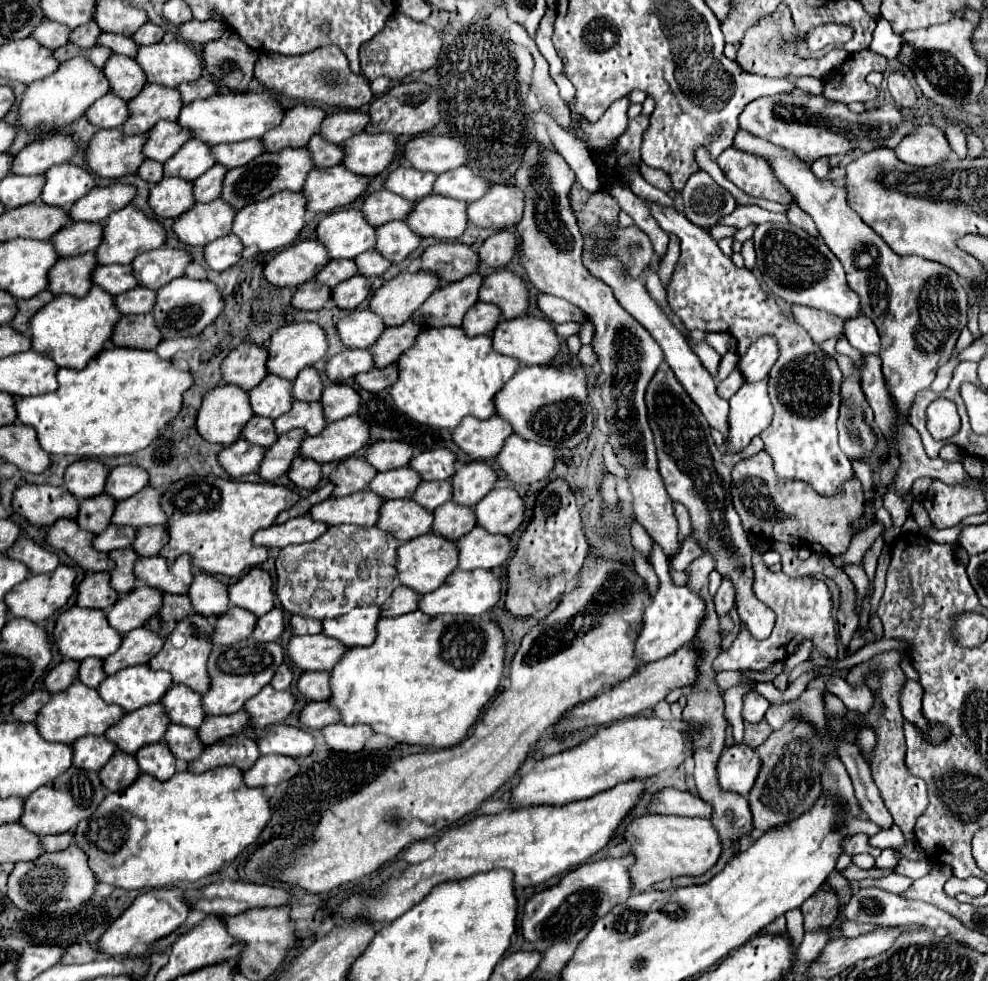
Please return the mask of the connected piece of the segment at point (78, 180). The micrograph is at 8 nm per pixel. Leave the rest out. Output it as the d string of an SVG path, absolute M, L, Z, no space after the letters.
M70 162L58 164L56 168L50 168L46 172L46 184L40 202L70 208L70 204L86 196L94 186L96 180L86 168L80 168Z

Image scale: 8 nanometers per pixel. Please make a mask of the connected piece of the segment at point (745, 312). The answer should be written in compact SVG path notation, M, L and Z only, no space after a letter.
M658 204L648 206L660 228L680 238L680 260L666 286L666 302L682 320L688 334L692 330L728 332L736 338L738 356L762 336L776 338L780 356L772 366L768 380L774 418L760 434L764 450L772 456L778 476L808 482L816 492L832 496L840 484L854 478L852 464L838 446L836 420L842 402L840 386L844 376L836 360L824 354L800 324L786 318L776 300L762 290L756 276L746 268L736 268L706 230L692 224L674 208L662 208Z

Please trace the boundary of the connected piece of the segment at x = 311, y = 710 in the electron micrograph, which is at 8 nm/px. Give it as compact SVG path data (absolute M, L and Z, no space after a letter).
M310 702L300 712L300 722L308 728L324 728L340 722L340 712L330 702Z

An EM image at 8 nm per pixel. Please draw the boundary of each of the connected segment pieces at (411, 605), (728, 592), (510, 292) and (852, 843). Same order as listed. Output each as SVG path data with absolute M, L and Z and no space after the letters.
M406 586L396 588L396 592L382 604L382 616L400 616L406 612L412 612L418 608L418 600L420 596L412 590L408 590Z
M722 580L722 586L718 590L718 594L714 596L714 604L716 604L716 612L718 616L726 616L732 606L734 606L734 592L732 592L732 582L730 580Z
M496 270L484 278L480 300L496 304L502 310L502 318L516 318L528 310L528 286L510 270Z
M856 834L856 836L852 836L852 838L842 840L842 850L844 850L846 854L862 854L862 852L868 852L868 854L872 854L874 858L880 855L880 849L870 848L870 846L868 846L868 836L866 836L866 834Z

